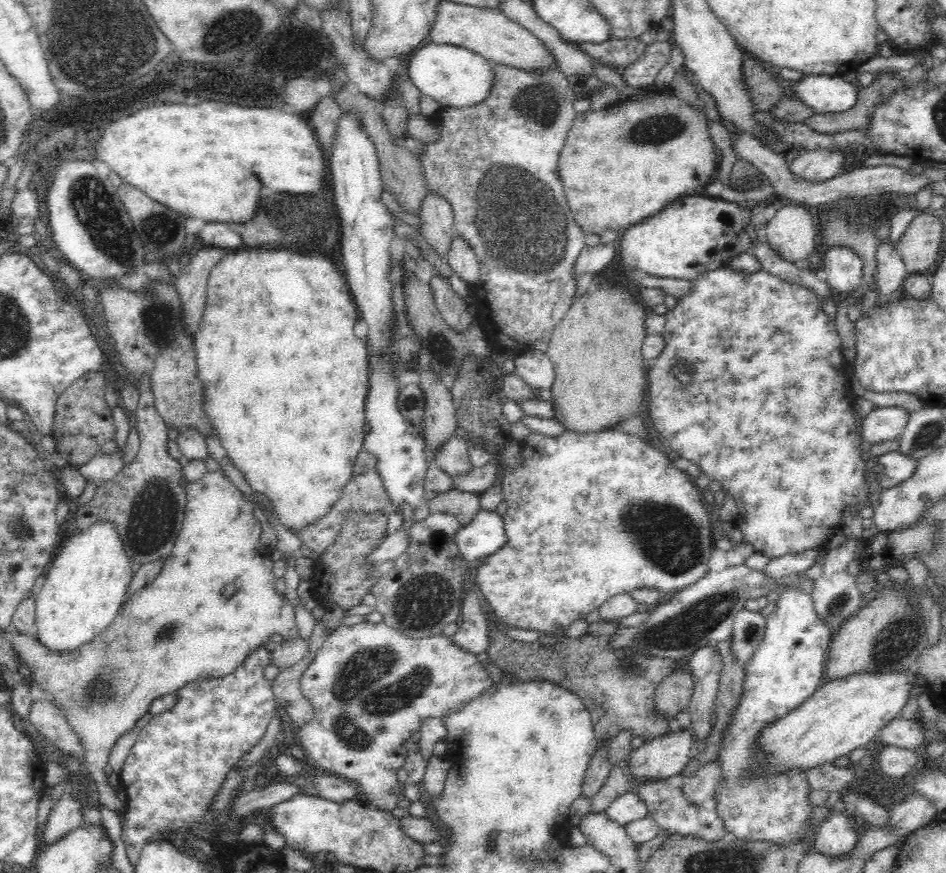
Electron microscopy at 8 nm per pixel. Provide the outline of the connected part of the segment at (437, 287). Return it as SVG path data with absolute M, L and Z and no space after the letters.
M433 276L430 280L430 285L435 305L440 311L444 322L455 332L459 334L466 333L468 328L476 322L476 319L466 312L468 304L458 297L448 279Z

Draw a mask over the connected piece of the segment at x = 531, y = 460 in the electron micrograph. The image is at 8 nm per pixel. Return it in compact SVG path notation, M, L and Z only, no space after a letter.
M618 428L608 430L578 433L565 430L558 436L548 436L543 433L531 431L519 441L520 444L520 466L512 469L505 462L499 461L501 478L498 481L502 489L502 501L506 502L507 509L502 514L504 521L504 533L506 533L506 544L490 554L486 560L476 568L476 586L484 595L490 613L496 617L506 628L522 628L533 630L539 636L546 634L557 634L559 630L566 630L577 620L584 619L600 608L602 604L609 601L617 594L630 593L634 589L655 588L662 594L672 591L673 593L683 589L685 586L698 582L708 572L708 560L714 549L713 530L709 508L700 498L700 490L696 488L696 482L690 482L685 471L678 469L673 461L674 458L664 450L654 449L644 440L636 435L625 433Z

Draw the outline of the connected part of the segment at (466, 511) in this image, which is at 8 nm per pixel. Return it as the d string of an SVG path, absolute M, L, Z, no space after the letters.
M458 489L440 492L429 500L431 513L453 514L461 525L466 526L481 509L478 493L467 493Z

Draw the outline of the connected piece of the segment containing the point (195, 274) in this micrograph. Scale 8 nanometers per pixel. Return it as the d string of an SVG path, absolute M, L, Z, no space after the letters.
M218 246L200 250L189 258L190 262L173 282L182 301L186 329L192 334L200 327L204 314L208 277L227 253L227 249Z

